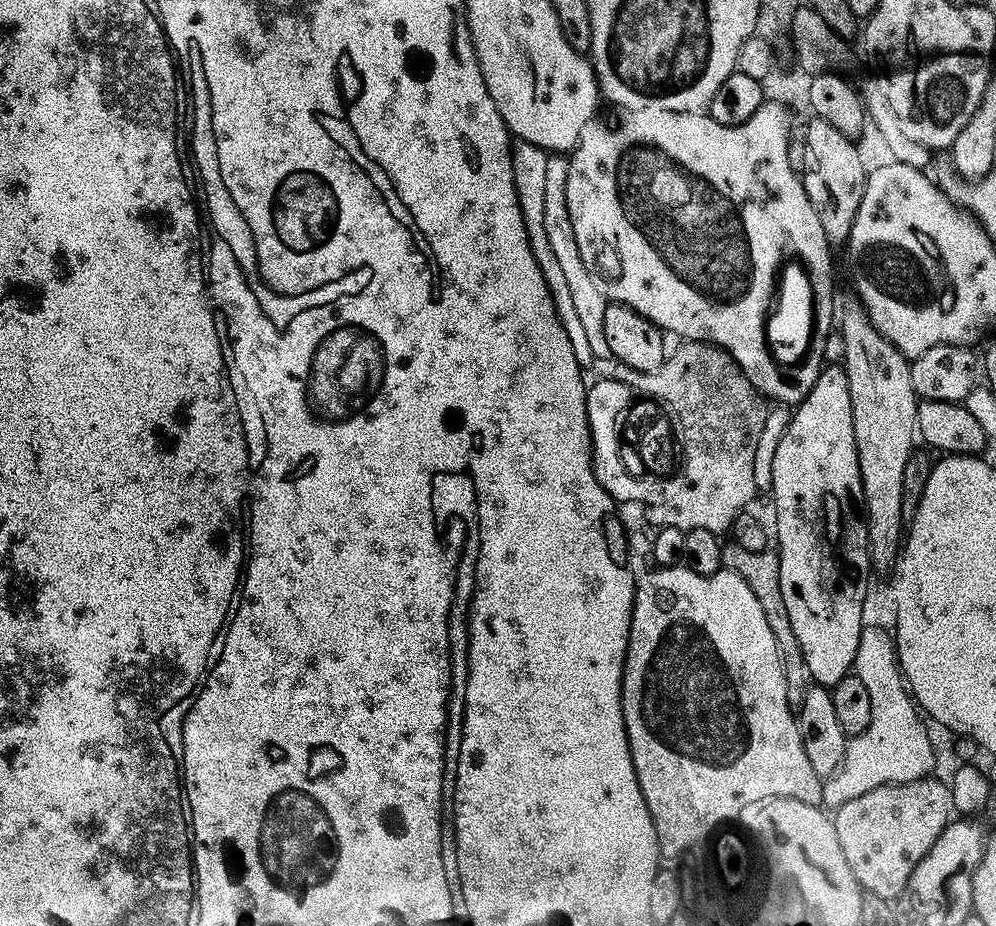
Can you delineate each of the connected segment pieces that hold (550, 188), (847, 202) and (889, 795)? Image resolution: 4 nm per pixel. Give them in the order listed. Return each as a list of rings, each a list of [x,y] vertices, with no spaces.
[[[564,154],[549,155],[546,162],[546,183],[544,184],[544,207],[542,209],[542,230],[546,230],[546,238],[550,241],[550,250],[558,266],[566,278],[570,299],[582,321],[584,333],[590,341],[590,350],[594,350],[594,361],[608,362],[613,359],[609,343],[605,335],[605,313],[610,301],[598,290],[594,278],[590,278],[590,270],[586,270],[586,262],[582,262],[582,254],[578,250],[578,242],[574,238],[574,228],[568,214],[566,198],[566,174],[568,173],[569,157]]]
[[[815,118],[809,121],[808,129],[804,132],[804,172],[802,168],[806,198],[810,198],[810,206],[814,206],[818,222],[822,222],[829,245],[843,245],[850,234],[850,226],[854,224],[854,214],[858,214],[858,206],[862,202],[866,167],[849,137],[834,130],[830,122]]]
[[[925,778],[911,780],[905,784],[883,784],[866,794],[858,794],[858,798],[850,798],[850,802],[840,805],[832,816],[834,834],[838,834],[838,846],[842,846],[842,855],[850,866],[850,874],[859,882],[865,893],[881,896],[891,901],[899,897],[908,885],[910,874],[917,862],[928,853],[930,846],[942,834],[942,830],[950,823],[950,792],[940,780]]]

